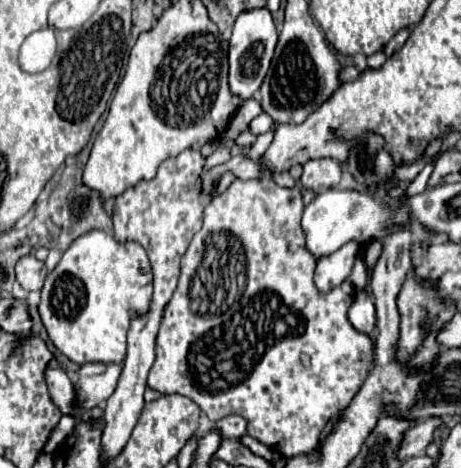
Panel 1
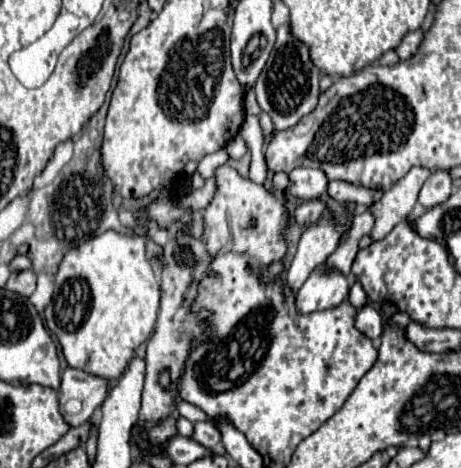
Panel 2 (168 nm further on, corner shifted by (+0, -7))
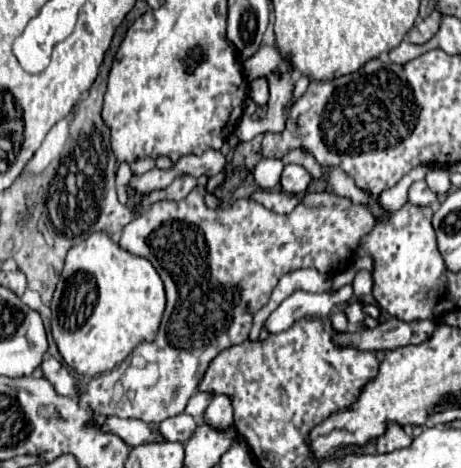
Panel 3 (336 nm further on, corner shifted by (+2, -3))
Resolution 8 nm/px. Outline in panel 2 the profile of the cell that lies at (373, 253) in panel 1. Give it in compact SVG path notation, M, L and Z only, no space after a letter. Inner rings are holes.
M413 168L391 190L387 190L377 204L371 206L371 212L375 214L375 226L371 230L373 242L383 240L395 228L395 224L399 224L399 220L413 214L419 198L419 188L429 174L431 172L425 168Z

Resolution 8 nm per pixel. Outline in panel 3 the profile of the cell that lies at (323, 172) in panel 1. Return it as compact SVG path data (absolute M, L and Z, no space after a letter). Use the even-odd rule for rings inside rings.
M287 164L281 174L281 190L287 194L303 194L311 182L311 174L297 164Z

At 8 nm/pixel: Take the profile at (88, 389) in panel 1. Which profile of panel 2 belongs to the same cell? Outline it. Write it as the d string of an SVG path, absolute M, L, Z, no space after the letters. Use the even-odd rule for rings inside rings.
M67 368L61 374L59 402L63 418L69 426L85 424L97 406L103 404L109 392L109 382L101 376L87 374L83 370Z

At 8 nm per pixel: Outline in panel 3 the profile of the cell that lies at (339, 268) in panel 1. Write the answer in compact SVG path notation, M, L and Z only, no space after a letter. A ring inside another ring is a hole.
M351 284L343 286L339 292L325 292L325 294L309 294L309 292L297 290L289 298L285 298L277 310L269 314L263 328L269 334L279 334L303 318L323 320L333 312L337 304L345 304L349 300L353 300Z

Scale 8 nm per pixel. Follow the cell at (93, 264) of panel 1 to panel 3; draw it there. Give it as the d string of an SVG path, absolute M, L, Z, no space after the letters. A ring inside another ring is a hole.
M95 232L81 244L73 246L67 254L65 268L57 282L51 300L51 332L63 362L83 376L99 376L113 370L121 360L125 360L133 348L141 342L153 342L165 310L165 290L163 282L147 258L135 256L123 250L107 234Z

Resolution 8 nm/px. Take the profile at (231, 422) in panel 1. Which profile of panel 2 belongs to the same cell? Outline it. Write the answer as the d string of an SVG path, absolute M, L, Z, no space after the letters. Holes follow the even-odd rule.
M197 422L195 424L193 440L197 440L199 444L203 444L203 446L207 446L211 450L219 450L221 452L221 448L223 448L223 444L221 444L221 432L211 422Z

